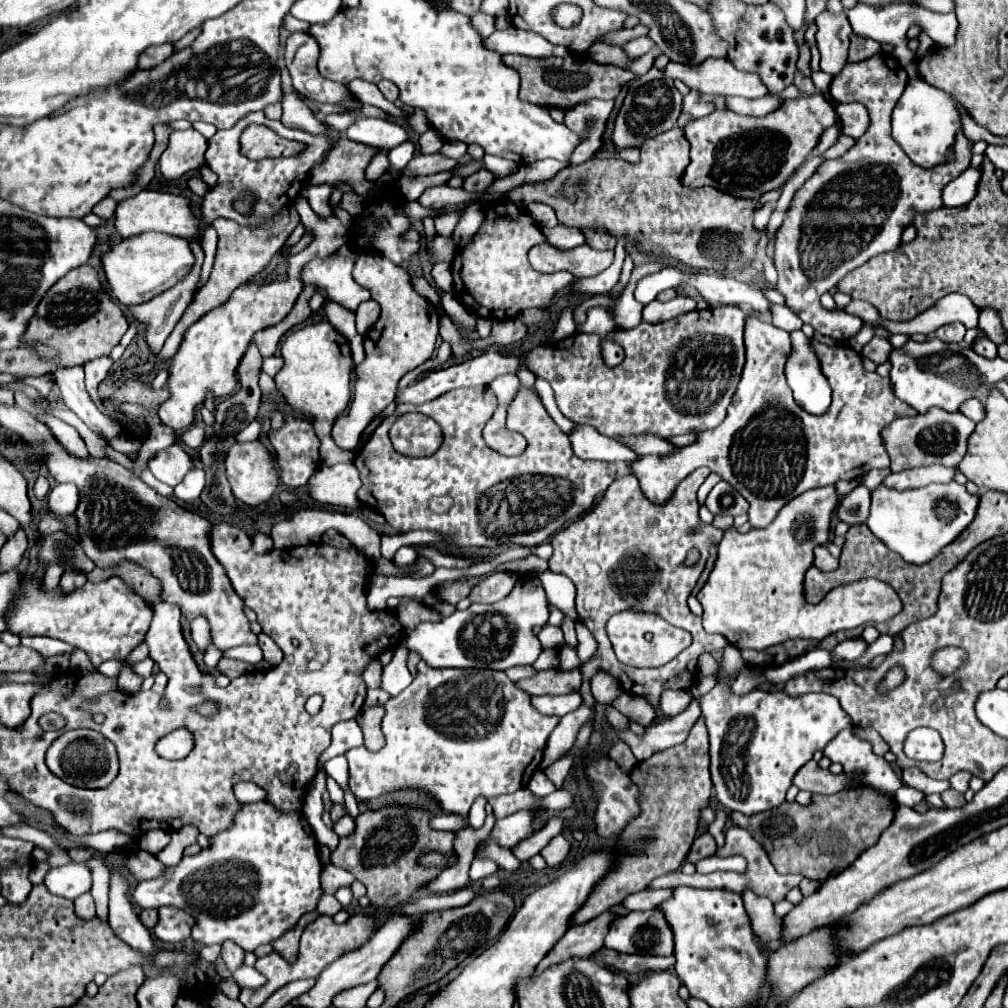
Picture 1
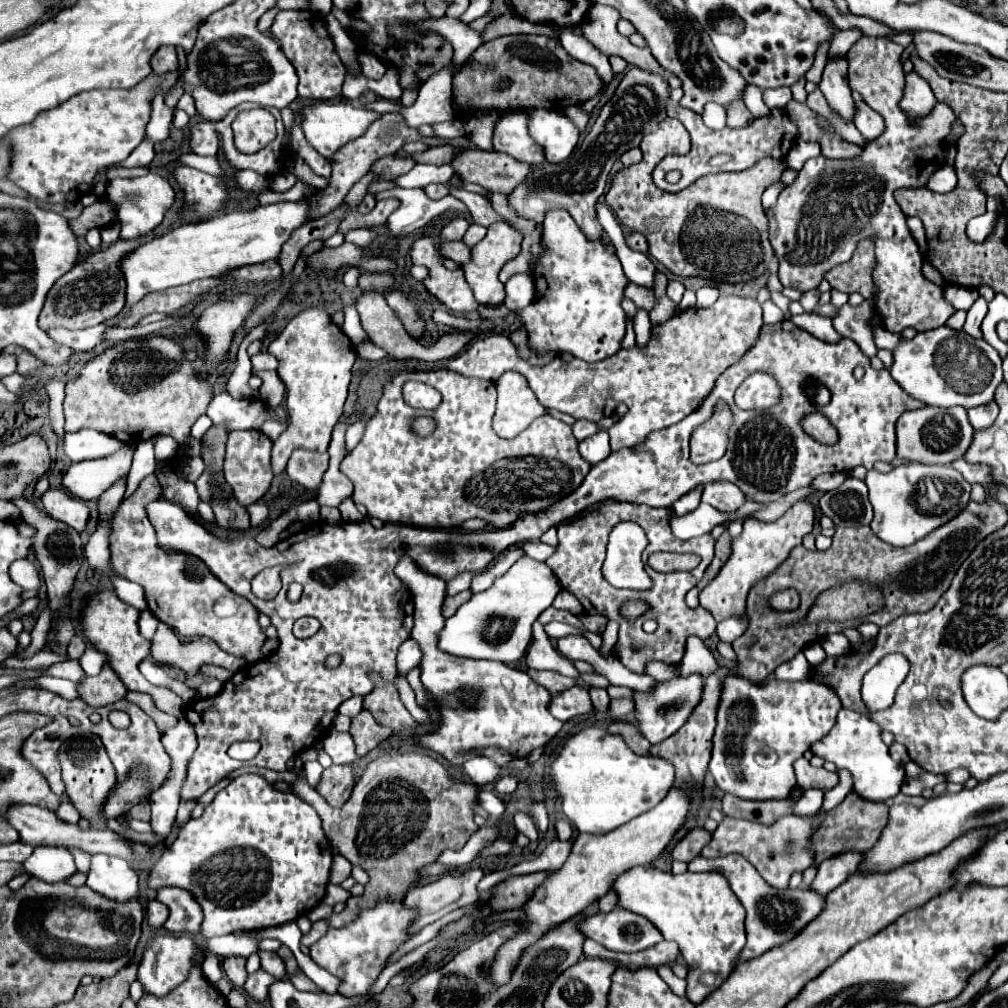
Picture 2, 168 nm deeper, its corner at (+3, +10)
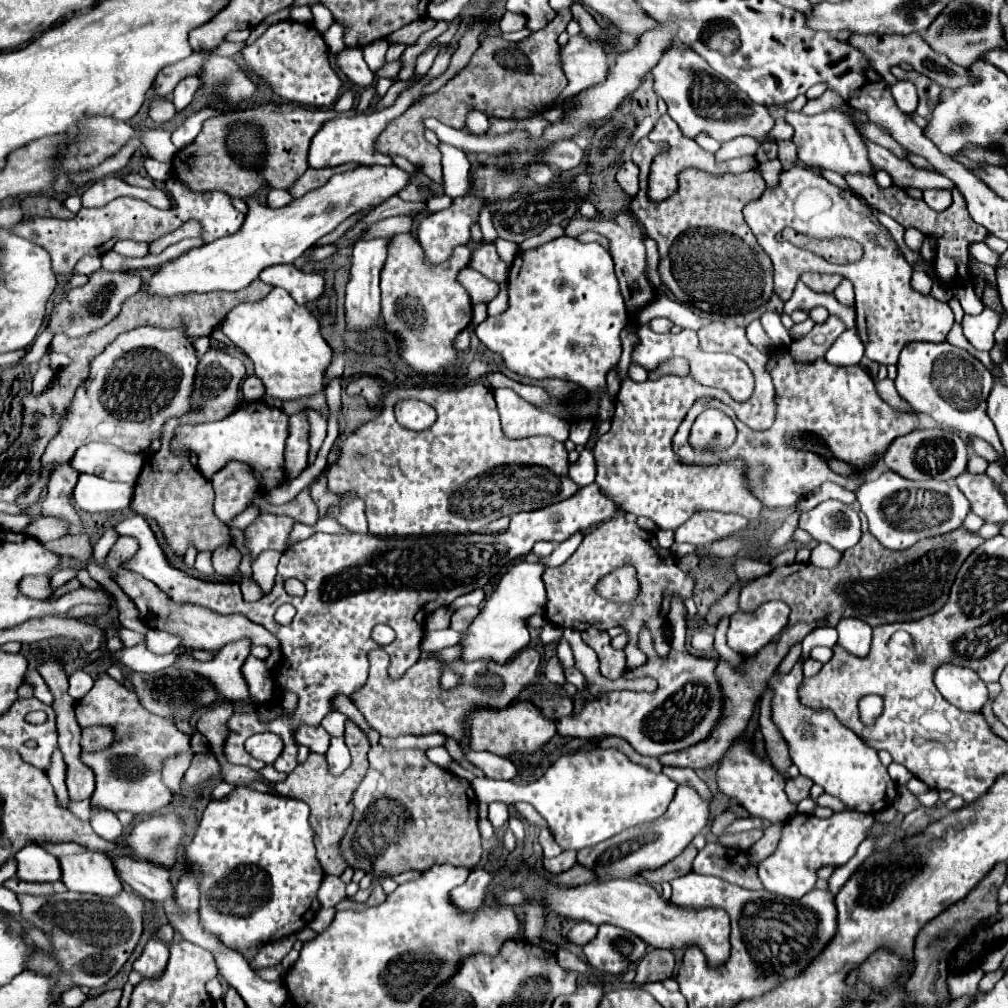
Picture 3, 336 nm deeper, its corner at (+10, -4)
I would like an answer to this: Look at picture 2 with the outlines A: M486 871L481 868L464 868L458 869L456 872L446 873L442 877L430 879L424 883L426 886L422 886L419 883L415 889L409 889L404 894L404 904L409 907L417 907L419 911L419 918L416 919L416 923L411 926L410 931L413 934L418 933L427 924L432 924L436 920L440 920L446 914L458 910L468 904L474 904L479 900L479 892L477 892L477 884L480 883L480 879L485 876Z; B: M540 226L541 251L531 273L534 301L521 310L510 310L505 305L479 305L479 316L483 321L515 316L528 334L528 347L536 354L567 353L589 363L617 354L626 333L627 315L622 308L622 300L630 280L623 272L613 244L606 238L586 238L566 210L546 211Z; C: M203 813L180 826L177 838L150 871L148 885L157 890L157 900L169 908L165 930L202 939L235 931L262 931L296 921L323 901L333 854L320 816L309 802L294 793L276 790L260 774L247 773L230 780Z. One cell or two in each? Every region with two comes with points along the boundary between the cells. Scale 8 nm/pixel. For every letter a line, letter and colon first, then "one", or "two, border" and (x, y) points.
A: one
B: one
C: two, border (157, 891), (164, 885), (175, 885), (187, 889), (195, 897), (202, 910), (200, 936)

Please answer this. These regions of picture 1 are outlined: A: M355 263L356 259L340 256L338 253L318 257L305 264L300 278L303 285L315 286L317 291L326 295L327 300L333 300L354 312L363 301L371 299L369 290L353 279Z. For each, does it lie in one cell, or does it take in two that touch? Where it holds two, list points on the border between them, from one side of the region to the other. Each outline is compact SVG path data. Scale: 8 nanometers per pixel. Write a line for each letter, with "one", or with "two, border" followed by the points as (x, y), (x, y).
A: one

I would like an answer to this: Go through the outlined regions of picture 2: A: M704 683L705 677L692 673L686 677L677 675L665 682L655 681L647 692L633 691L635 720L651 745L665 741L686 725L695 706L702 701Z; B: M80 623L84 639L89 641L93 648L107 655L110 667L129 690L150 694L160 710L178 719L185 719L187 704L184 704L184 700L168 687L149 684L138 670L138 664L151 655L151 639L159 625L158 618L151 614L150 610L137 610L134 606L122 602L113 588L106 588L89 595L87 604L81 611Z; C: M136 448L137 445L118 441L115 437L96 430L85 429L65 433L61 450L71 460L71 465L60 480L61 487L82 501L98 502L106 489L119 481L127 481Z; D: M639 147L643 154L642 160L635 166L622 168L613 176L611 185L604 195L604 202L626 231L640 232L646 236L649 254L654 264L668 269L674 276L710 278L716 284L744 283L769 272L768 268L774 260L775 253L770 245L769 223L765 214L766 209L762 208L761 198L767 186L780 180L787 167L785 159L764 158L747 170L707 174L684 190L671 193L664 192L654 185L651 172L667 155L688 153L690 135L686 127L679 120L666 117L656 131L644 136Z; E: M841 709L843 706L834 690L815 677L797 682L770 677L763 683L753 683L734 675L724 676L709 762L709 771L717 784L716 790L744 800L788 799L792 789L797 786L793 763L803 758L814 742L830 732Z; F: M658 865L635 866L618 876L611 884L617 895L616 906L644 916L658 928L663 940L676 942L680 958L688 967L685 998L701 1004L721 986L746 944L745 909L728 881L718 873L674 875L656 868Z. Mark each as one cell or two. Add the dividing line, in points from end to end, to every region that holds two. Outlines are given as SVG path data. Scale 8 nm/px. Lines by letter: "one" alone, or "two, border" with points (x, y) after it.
A: one
B: two, border (140, 611), (137, 619), (138, 630), (143, 637), (150, 639)
C: two, border (134, 451), (131, 448), (123, 447), (105, 457), (71, 463)
D: one
E: one
F: one

